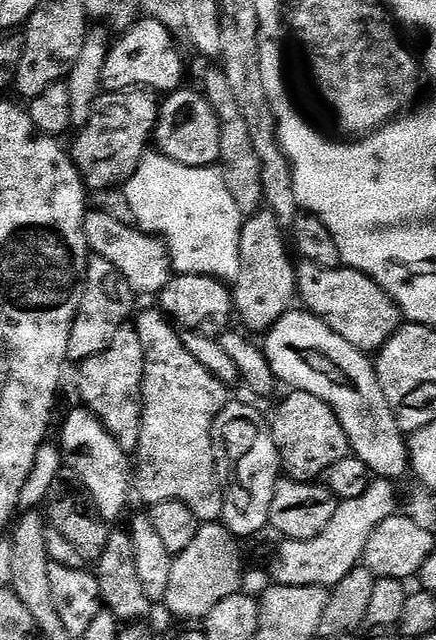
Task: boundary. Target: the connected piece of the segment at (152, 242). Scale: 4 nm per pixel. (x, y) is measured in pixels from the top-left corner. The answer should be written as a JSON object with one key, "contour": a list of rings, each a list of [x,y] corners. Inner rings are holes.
{"contour":[[[95,209],[87,210],[84,221],[84,237],[87,248],[93,254],[104,257],[111,265],[120,269],[120,277],[128,281],[128,285],[134,290],[135,296],[150,295],[156,297],[168,285],[172,274],[170,265],[170,248],[163,240],[150,232],[139,229],[137,226],[129,227],[117,222]]]}

